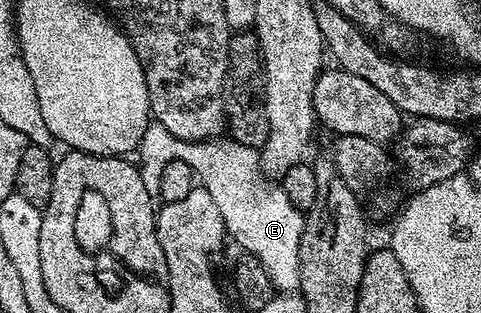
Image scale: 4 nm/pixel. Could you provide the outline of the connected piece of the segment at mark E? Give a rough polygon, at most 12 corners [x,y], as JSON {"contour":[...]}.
{"contour":[[151,122],[136,149],[147,194],[191,166],[225,232],[277,292],[300,283],[305,214],[267,189],[255,146],[188,142]]}

